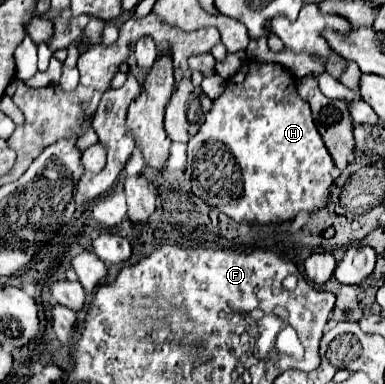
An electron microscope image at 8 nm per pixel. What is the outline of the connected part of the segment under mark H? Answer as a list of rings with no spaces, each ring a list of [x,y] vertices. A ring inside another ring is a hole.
[[[246,58],[240,66],[240,70],[226,80],[226,86],[224,86],[224,92],[214,100],[210,112],[206,114],[204,122],[200,124],[200,130],[188,140],[188,166],[186,166],[186,172],[190,174],[190,184],[192,184],[192,192],[206,200],[210,206],[216,206],[218,210],[222,210],[224,214],[228,214],[232,220],[236,222],[248,222],[248,224],[270,224],[270,222],[286,222],[286,220],[292,220],[298,212],[302,210],[314,210],[314,208],[322,208],[326,204],[326,196],[328,196],[328,190],[332,186],[332,172],[334,168],[334,162],[314,126],[314,120],[312,120],[312,114],[310,114],[310,106],[306,100],[300,98],[298,90],[296,90],[296,80],[294,76],[284,70],[280,64],[266,64],[266,62],[252,62],[250,58]]]

